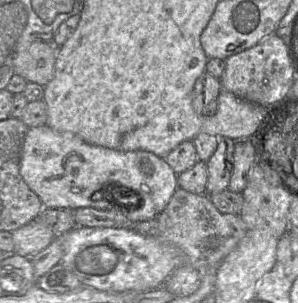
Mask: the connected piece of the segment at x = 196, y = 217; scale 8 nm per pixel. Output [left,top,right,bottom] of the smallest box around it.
[155,187,246,269]

